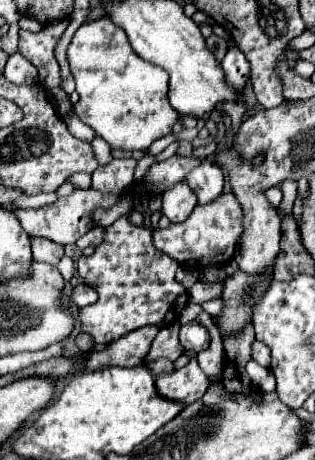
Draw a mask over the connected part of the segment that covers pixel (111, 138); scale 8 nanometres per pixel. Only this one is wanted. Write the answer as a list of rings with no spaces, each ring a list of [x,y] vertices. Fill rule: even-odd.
[[[109,17],[85,21],[77,29],[67,49],[67,61],[79,93],[77,115],[111,147],[125,151],[147,149],[153,141],[171,133],[179,117],[167,97],[169,79],[165,71],[145,63],[129,47],[125,31]]]

